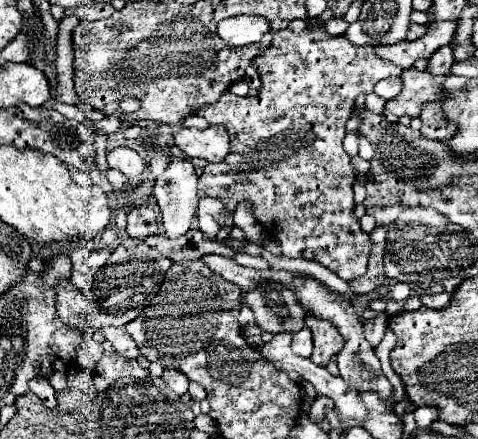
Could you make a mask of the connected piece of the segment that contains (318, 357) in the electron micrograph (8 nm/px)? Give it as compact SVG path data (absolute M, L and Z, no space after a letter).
M313 315L305 317L305 325L313 331L315 349L313 349L311 361L315 365L327 367L327 363L331 361L331 357L337 355L345 347L345 341L343 341L341 333L329 321L321 321L321 319L313 317Z

